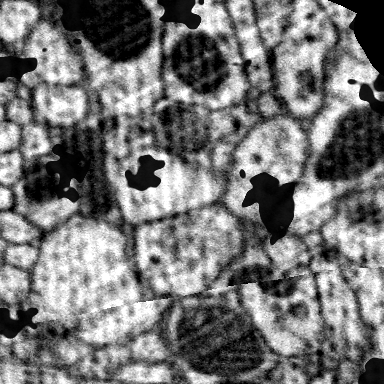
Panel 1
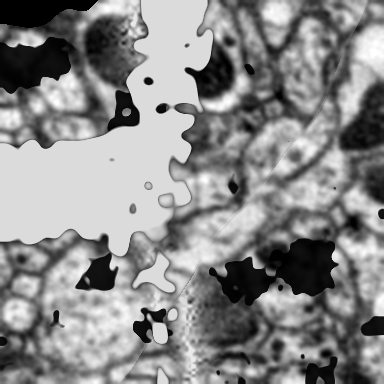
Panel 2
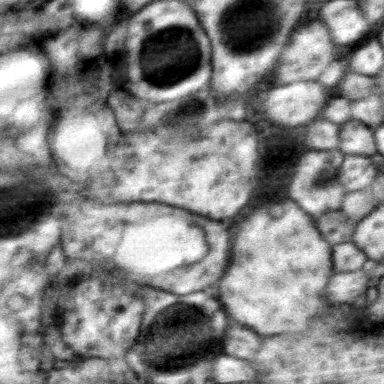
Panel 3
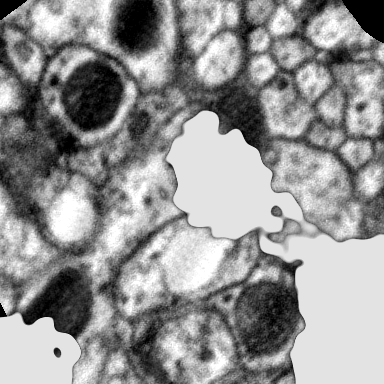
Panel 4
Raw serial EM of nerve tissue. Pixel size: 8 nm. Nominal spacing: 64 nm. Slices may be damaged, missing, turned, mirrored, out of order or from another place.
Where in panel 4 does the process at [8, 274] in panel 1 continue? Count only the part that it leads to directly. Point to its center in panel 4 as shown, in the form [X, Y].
[369, 182]

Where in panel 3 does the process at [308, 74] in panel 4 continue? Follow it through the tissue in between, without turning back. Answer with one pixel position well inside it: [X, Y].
[356, 173]

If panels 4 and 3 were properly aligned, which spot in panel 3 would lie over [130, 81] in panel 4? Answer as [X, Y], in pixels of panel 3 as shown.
[208, 67]

